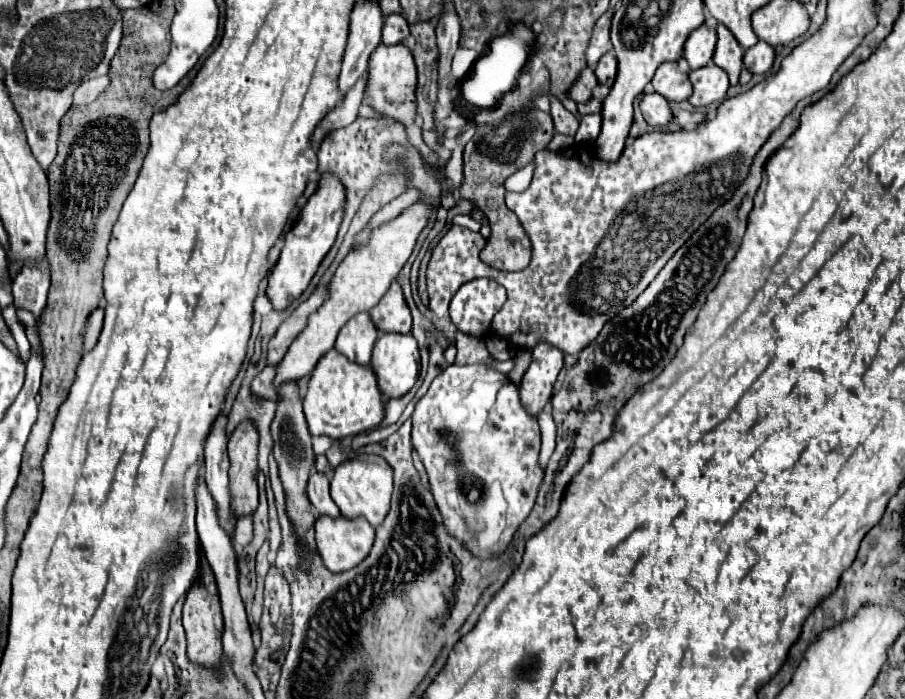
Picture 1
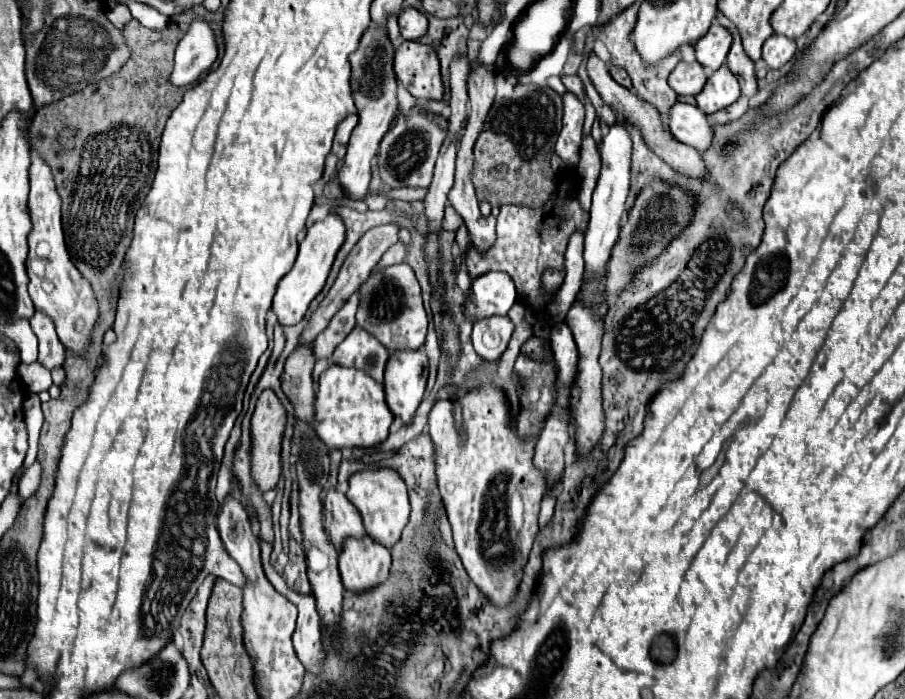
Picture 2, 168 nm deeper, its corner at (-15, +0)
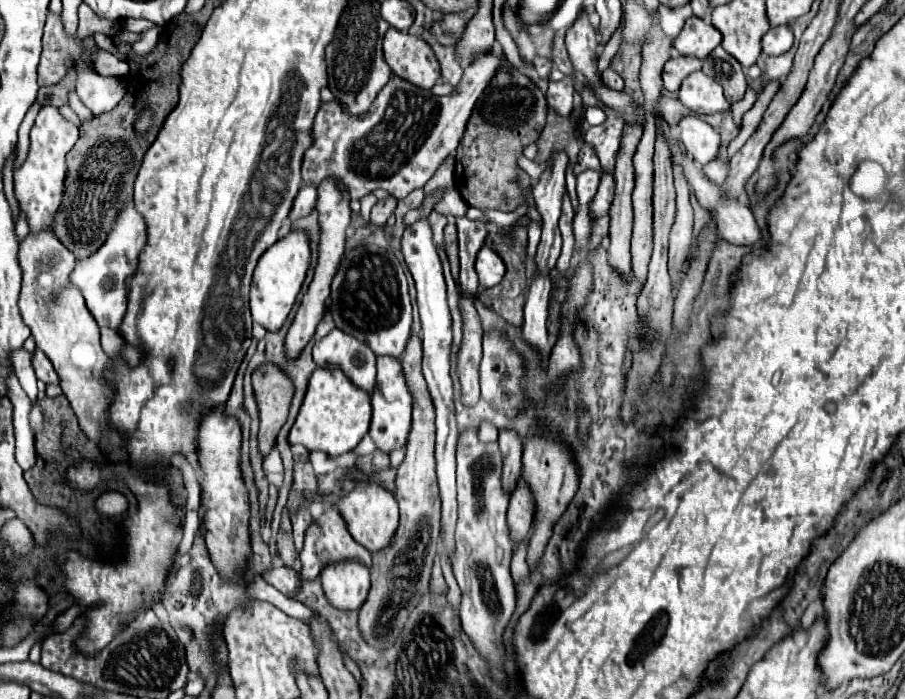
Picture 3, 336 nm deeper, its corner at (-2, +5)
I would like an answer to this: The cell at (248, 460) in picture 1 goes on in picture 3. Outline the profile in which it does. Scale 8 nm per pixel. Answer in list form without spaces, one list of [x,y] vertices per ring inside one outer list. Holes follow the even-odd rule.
[[[264,363],[252,373],[252,385],[260,409],[258,447],[262,455],[268,455],[278,431],[286,423],[294,397],[294,383],[278,365]]]

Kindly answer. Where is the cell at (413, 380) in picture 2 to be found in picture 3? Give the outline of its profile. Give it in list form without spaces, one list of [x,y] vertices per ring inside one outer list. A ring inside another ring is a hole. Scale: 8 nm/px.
[[[380,357],[378,359],[378,381],[372,393],[372,423],[368,431],[376,447],[384,453],[404,447],[408,443],[410,417],[412,417],[412,397],[402,377],[402,365],[394,357]]]

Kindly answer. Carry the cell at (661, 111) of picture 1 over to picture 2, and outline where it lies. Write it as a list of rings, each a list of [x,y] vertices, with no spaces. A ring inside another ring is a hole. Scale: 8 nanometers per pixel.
[[[675,102],[671,106],[667,126],[679,142],[689,144],[697,150],[705,150],[711,144],[711,138],[713,138],[711,124],[697,106],[691,106],[685,102]]]

